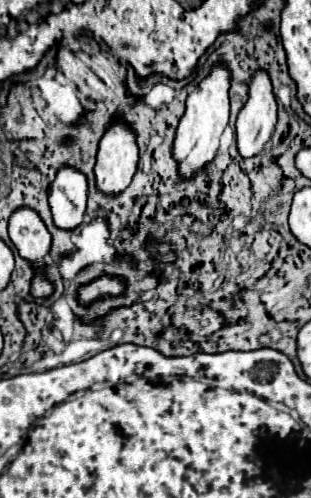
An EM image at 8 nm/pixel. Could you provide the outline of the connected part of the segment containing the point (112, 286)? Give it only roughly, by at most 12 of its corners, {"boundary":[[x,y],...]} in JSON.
{"boundary":[[102,274],[80,286],[78,304],[122,296],[124,276]]}

